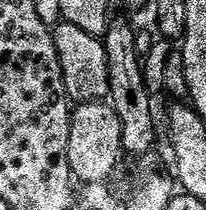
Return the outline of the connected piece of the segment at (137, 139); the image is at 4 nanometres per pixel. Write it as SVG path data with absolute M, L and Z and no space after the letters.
M113 19L102 39L108 63L110 86L108 100L112 109L118 114L118 122L122 122L122 146L125 153L140 156L148 152L156 144L156 120L152 117L153 95L146 90L144 65L136 49L135 27L131 28L124 20Z

